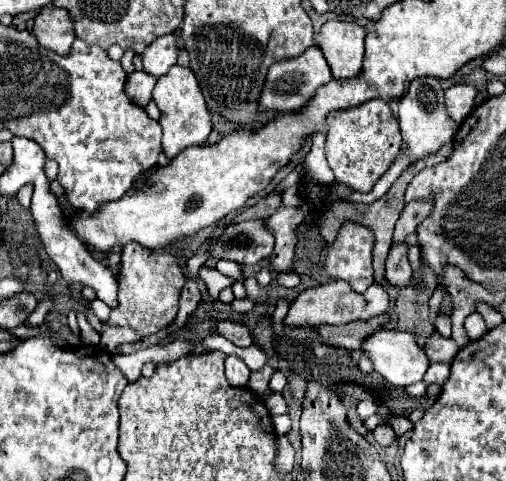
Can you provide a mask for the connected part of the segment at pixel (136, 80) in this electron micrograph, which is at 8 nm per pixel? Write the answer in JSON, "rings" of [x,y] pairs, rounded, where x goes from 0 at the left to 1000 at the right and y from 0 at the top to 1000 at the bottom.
{"rings":[[[265,150],[251,160],[247,195],[273,220],[287,225],[300,204],[310,164],[289,150]]]}

